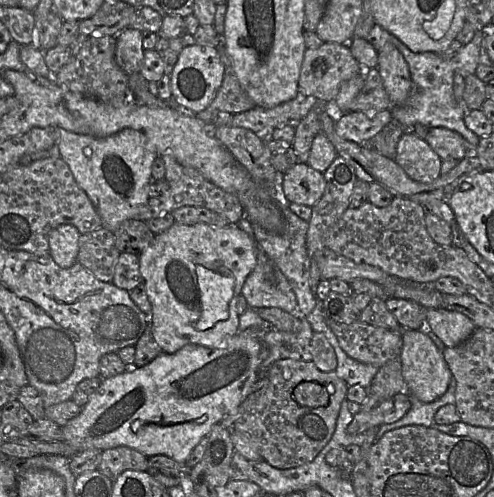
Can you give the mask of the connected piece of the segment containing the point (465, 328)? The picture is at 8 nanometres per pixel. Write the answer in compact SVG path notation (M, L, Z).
M444 308L427 309L426 320L432 332L446 347L460 345L477 329L464 314Z

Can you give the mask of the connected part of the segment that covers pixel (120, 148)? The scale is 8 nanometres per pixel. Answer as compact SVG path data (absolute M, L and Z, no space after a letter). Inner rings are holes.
M54 128L60 158L69 166L76 184L86 193L98 215L102 227L112 233L129 219L138 219L149 200L148 185L155 152L147 149L146 136L126 128L104 138L77 134L63 128Z

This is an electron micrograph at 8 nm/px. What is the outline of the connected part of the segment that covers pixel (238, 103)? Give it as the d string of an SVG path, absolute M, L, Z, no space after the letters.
M222 36L220 38L221 42L217 49L219 50L225 71L222 85L214 100L206 109L196 114L184 107L176 107L181 113L195 116L206 124L211 123L218 112L225 111L234 115L256 107L253 100L242 89L235 75L232 61L227 53Z

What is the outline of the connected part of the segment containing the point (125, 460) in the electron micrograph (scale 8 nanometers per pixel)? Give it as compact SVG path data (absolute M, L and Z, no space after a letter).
M119 446L102 451L98 470L114 481L127 470L147 471L148 457L127 446Z

